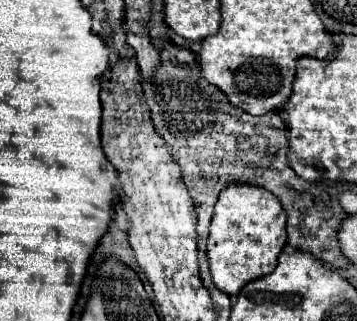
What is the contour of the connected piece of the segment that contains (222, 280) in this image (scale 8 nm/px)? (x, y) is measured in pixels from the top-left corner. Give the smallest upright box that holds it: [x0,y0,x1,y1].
[208,185,286,295]

